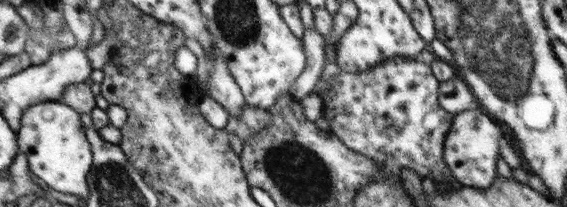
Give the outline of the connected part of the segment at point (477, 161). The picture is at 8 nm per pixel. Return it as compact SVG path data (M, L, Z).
M468 110L454 115L450 131L447 132L444 142L442 158L456 178L463 186L472 188L488 188L497 178L496 165L501 158L500 140L506 138L511 144L509 134L500 123L494 122L485 111Z

